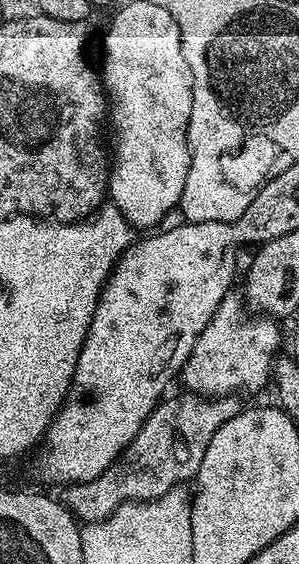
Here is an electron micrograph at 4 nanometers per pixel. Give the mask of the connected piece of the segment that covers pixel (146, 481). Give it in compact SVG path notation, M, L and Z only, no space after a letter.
M184 395L173 413L167 403L157 405L120 458L105 473L98 475L98 479L67 486L63 490L63 504L68 506L77 522L101 521L128 501L153 501L166 495L174 486L191 482L198 467L202 467L202 455L206 455L214 431L241 413L240 399L236 395L219 399Z

